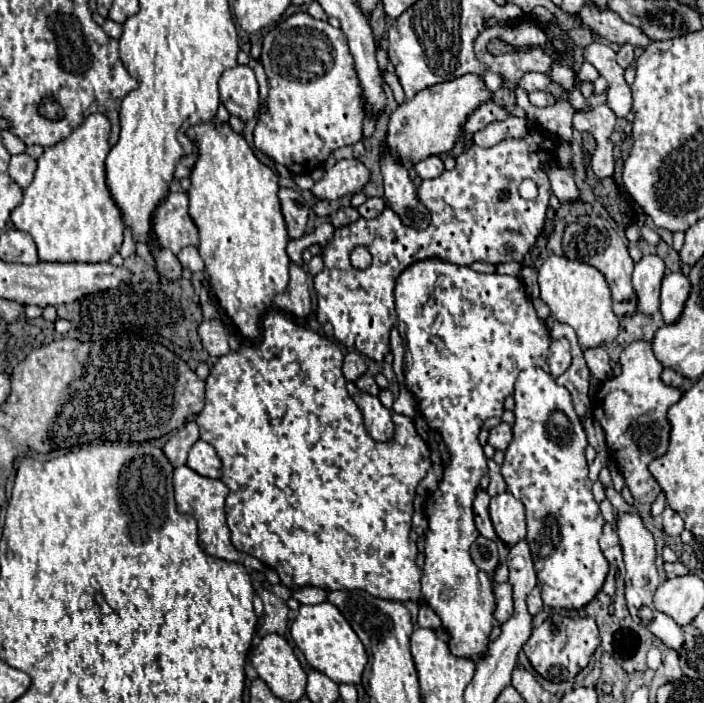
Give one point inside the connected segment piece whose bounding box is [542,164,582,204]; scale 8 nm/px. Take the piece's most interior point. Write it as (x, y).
(563, 184)

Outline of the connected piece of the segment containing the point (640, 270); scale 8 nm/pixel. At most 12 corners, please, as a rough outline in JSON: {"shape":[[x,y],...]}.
{"shape":[[646,254],[634,268],[638,310],[656,316],[664,260]]}

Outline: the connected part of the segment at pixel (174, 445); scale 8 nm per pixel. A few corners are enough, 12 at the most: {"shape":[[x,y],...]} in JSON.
{"shape":[[186,422],[164,444],[174,466],[186,464],[188,450],[198,440],[198,426]]}

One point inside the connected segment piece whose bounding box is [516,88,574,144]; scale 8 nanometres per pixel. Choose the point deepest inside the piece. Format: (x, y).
(558, 118)

